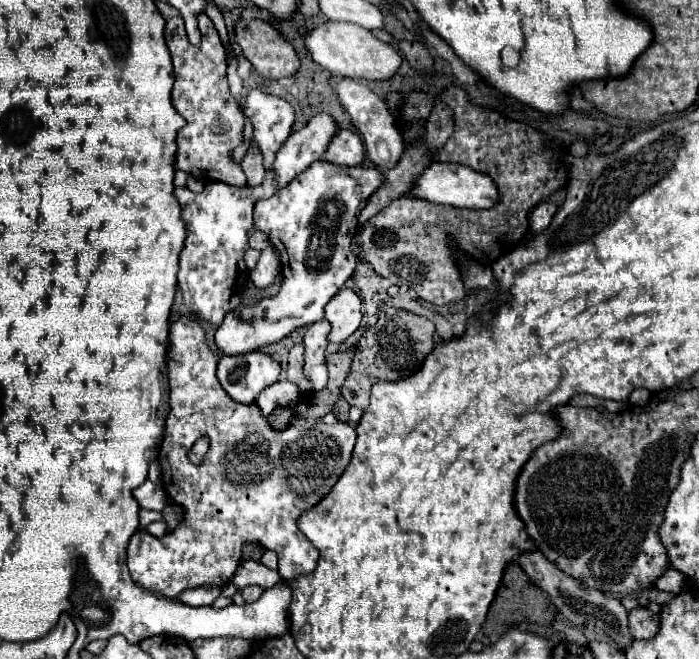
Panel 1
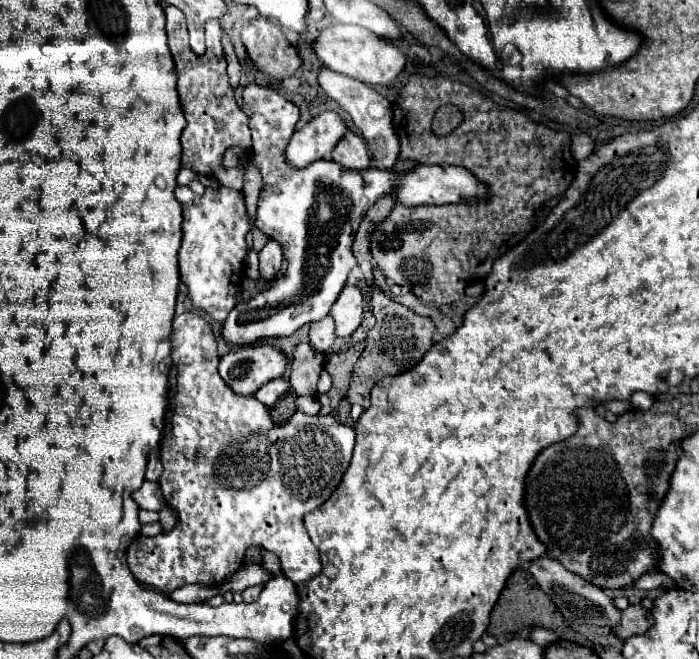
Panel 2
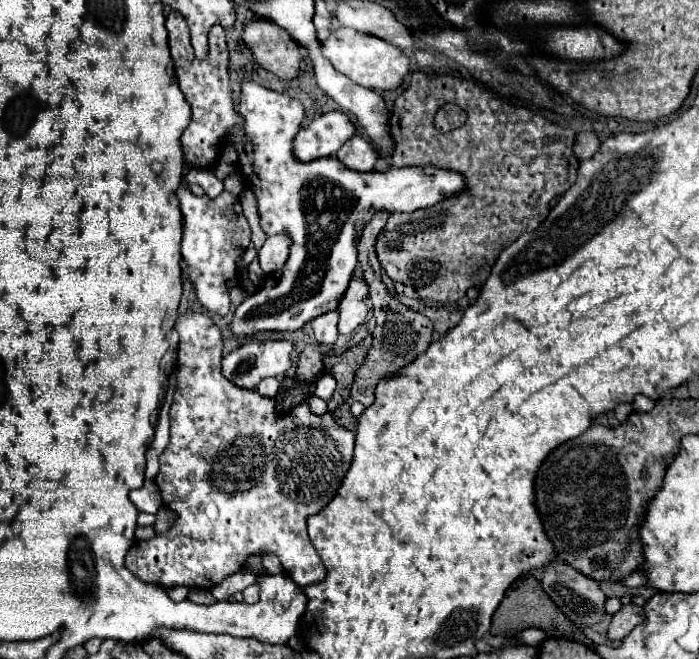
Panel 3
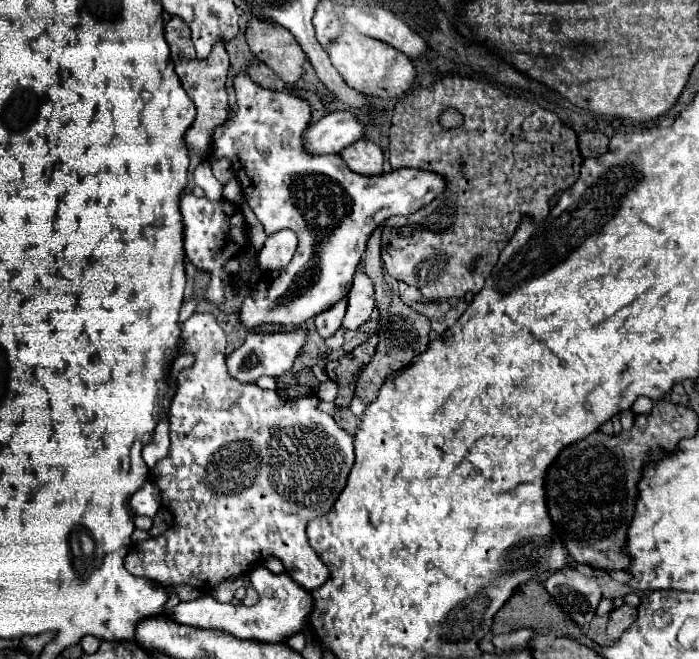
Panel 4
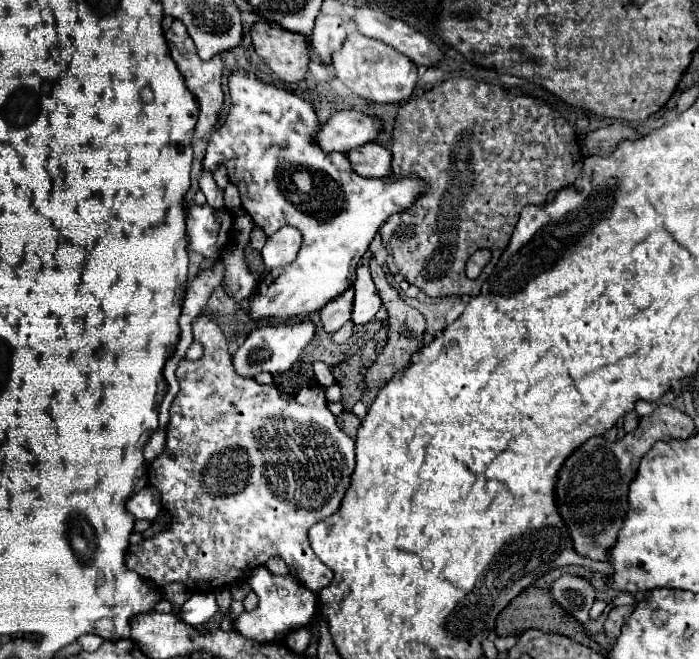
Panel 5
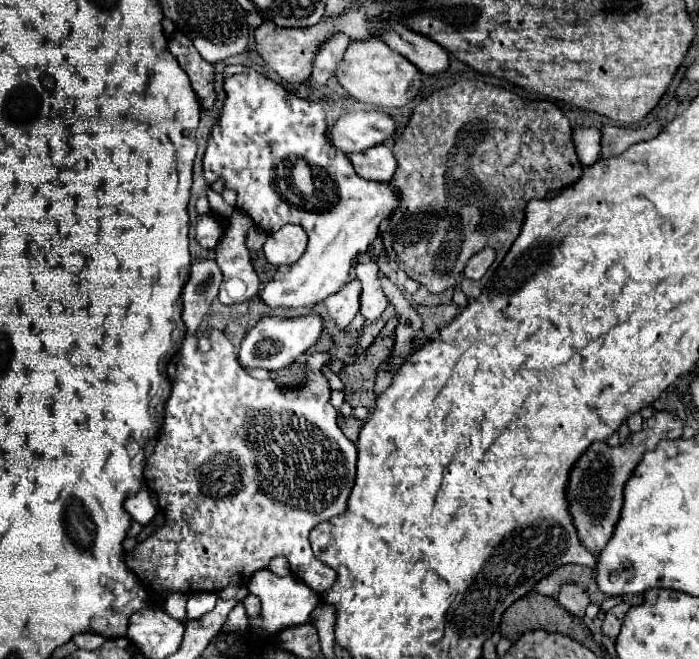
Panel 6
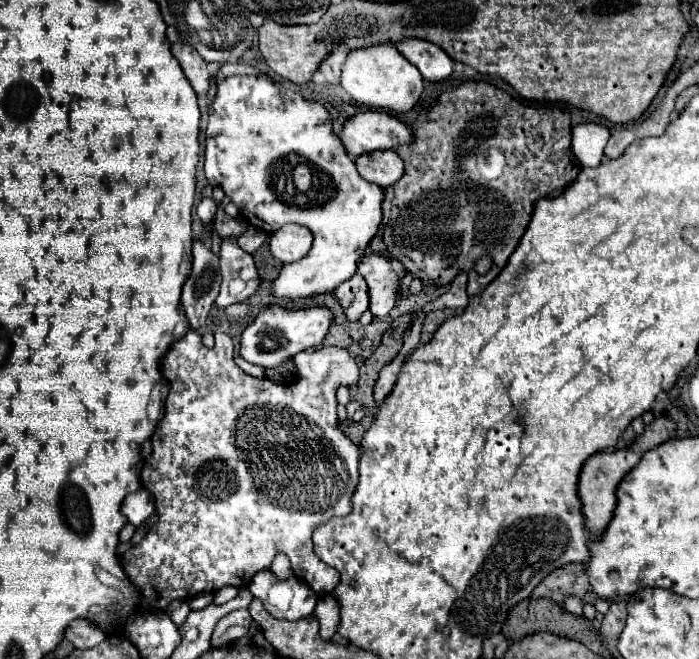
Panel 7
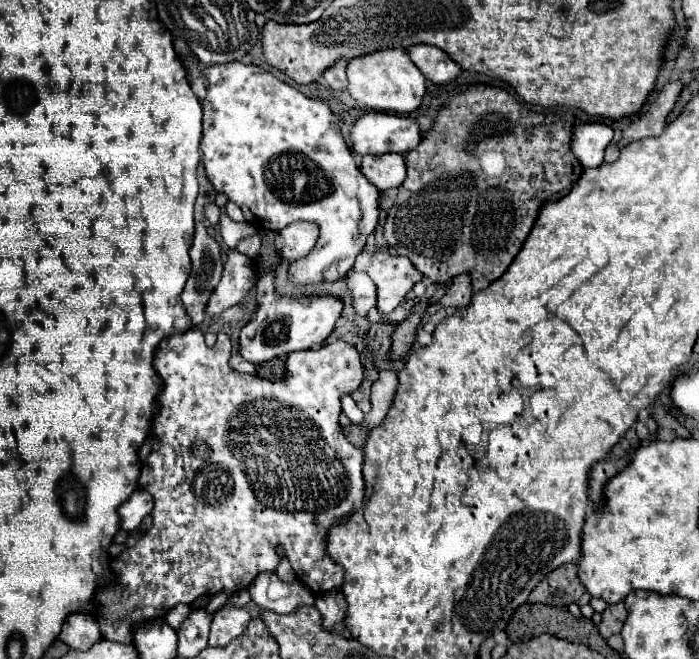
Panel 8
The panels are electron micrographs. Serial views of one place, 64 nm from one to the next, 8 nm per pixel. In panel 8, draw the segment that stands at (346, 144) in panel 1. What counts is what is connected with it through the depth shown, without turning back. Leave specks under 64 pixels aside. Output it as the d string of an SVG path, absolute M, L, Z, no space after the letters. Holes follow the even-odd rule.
M382 154L382 156L362 156L360 160L362 174L378 188L388 190L396 188L406 178L404 158L400 154Z

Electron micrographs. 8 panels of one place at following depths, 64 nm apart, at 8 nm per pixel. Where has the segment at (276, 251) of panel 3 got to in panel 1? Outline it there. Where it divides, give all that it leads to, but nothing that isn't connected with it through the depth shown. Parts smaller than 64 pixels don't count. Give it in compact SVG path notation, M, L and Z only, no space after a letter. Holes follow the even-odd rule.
M268 246L262 252L256 268L250 272L250 278L258 290L266 290L270 288L270 284L278 274L280 274L280 256L274 246Z

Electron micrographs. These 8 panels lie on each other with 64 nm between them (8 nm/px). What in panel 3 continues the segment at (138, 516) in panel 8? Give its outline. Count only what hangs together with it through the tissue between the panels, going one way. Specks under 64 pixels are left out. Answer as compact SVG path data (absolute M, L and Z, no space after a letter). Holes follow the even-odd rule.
M146 480L142 488L132 490L130 500L136 504L140 512L148 512L148 514L156 514L158 508L162 506L162 496L158 492L158 486L152 480Z

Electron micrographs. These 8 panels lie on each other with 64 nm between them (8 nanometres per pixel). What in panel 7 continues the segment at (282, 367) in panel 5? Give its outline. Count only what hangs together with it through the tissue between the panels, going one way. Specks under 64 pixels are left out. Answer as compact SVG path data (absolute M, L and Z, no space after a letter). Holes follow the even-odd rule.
M270 306L262 310L252 326L248 326L242 334L240 356L262 368L276 368L282 362L290 360L302 350L318 348L332 324L332 314L328 308L304 308L304 310L284 310L278 306Z

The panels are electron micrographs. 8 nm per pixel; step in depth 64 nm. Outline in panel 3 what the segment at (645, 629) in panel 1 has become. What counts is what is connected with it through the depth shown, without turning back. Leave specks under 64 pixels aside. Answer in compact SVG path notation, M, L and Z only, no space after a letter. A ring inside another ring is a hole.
M636 604L624 606L620 612L616 612L612 616L612 622L608 628L608 638L612 638L612 640L626 638L634 630L634 626L642 624L642 620L646 620L642 606L636 606Z

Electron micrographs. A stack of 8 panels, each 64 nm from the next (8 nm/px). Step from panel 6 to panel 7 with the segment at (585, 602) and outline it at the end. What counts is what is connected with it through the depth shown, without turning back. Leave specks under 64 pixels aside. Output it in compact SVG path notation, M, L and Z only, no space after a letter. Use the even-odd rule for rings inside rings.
M566 596L564 598L564 608L576 616L582 616L582 608L584 608L584 600L580 600L578 596Z

